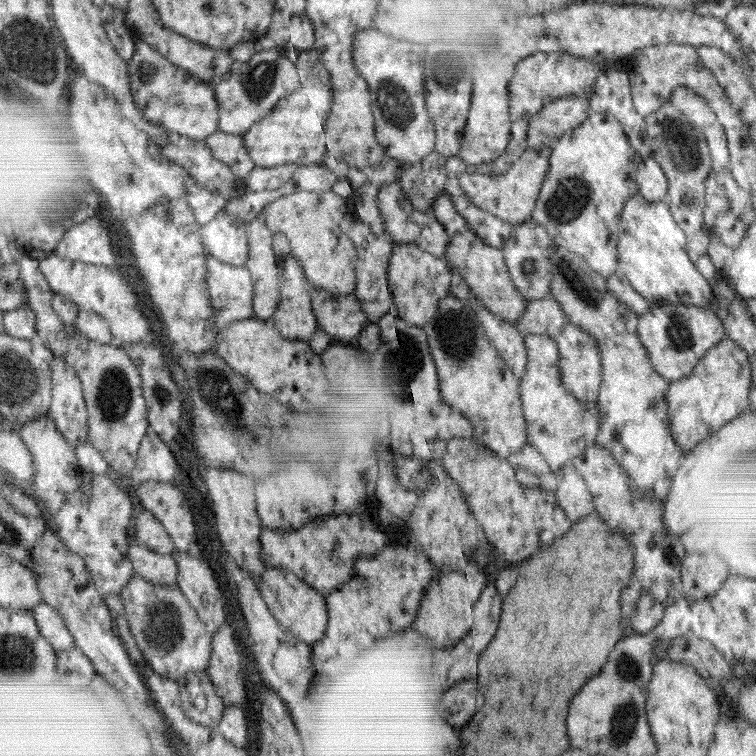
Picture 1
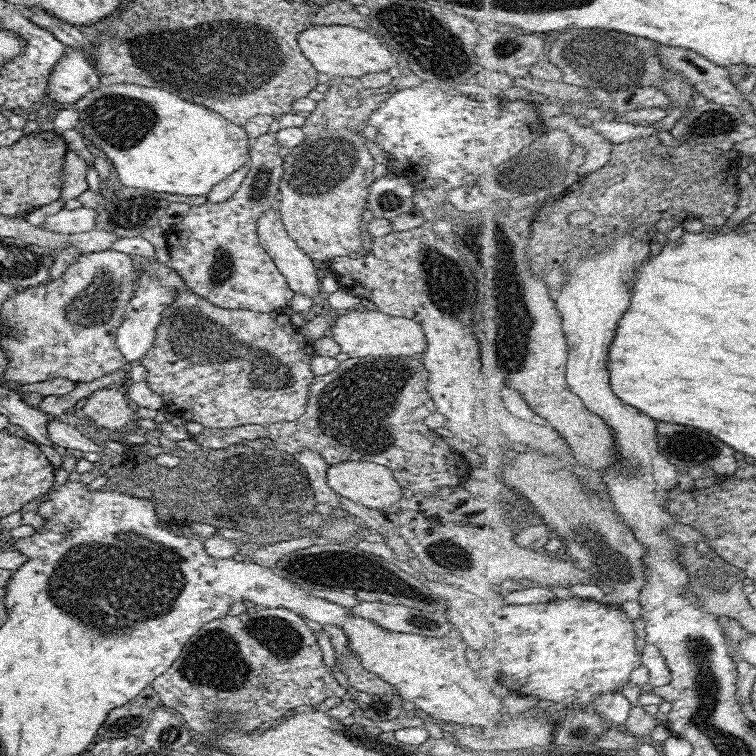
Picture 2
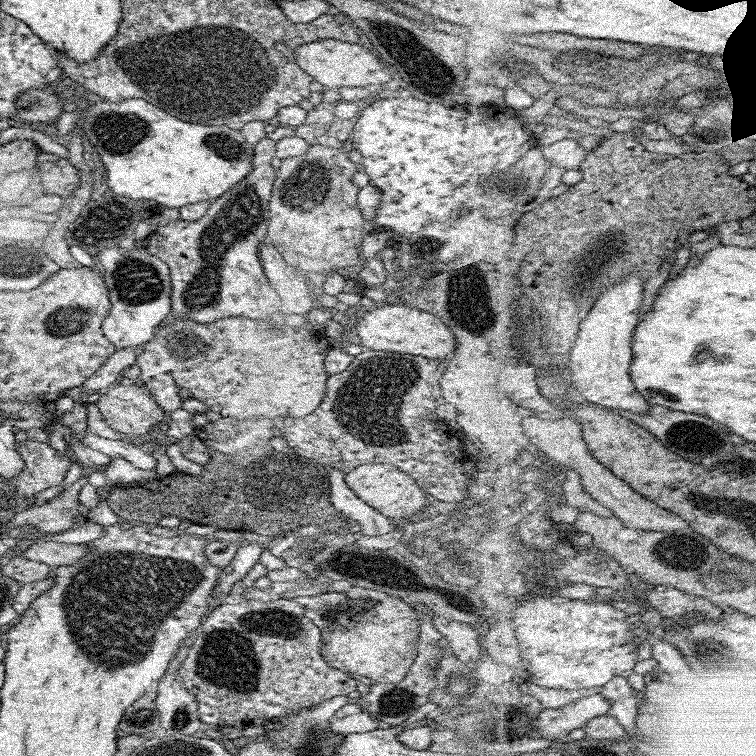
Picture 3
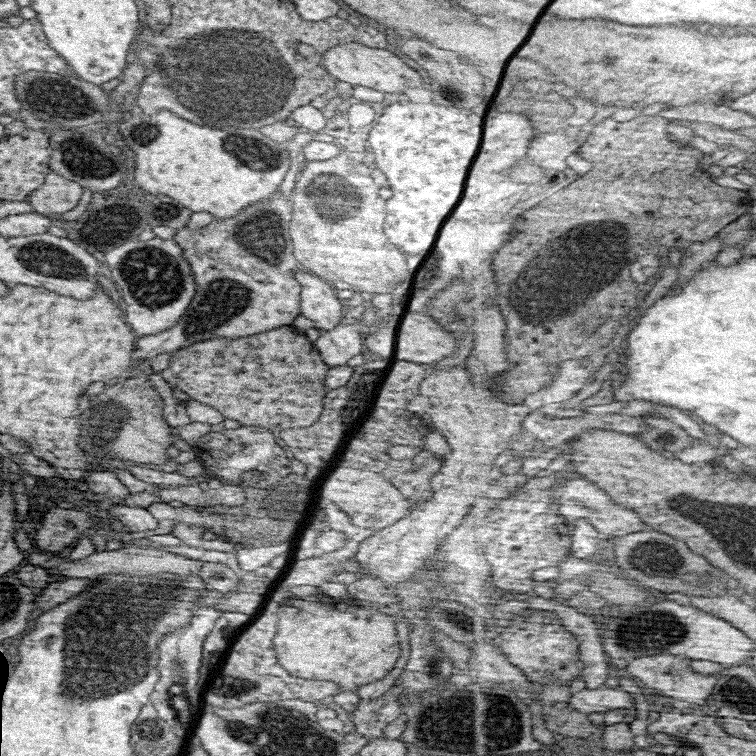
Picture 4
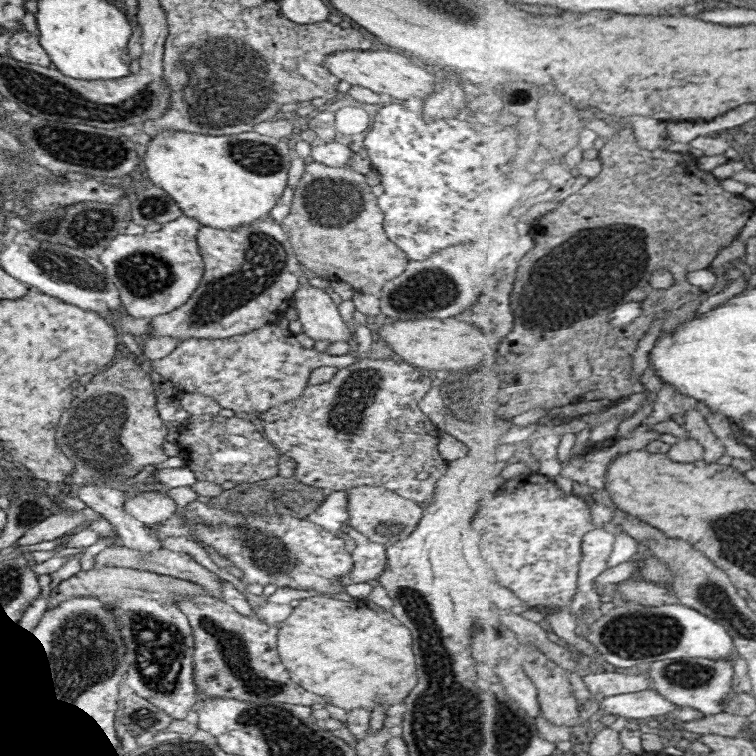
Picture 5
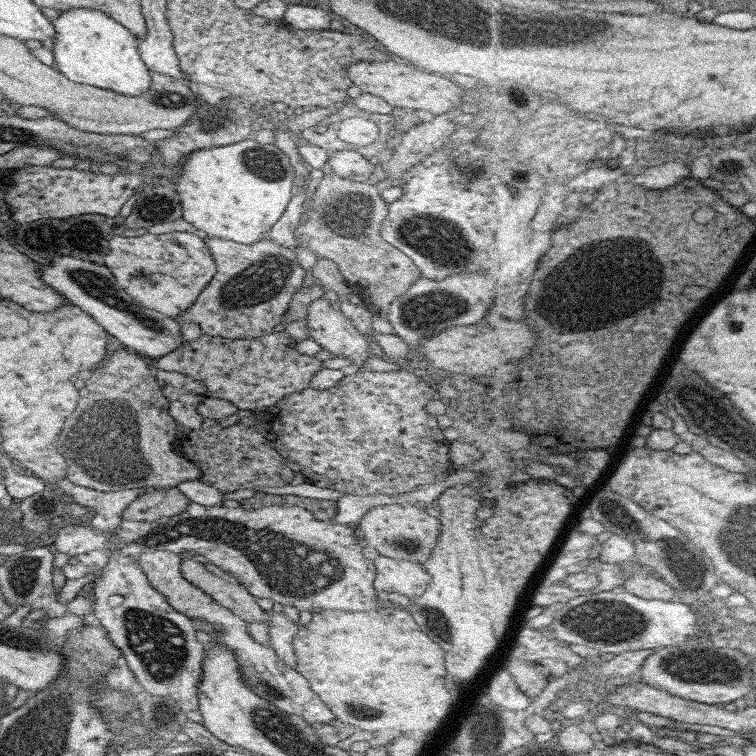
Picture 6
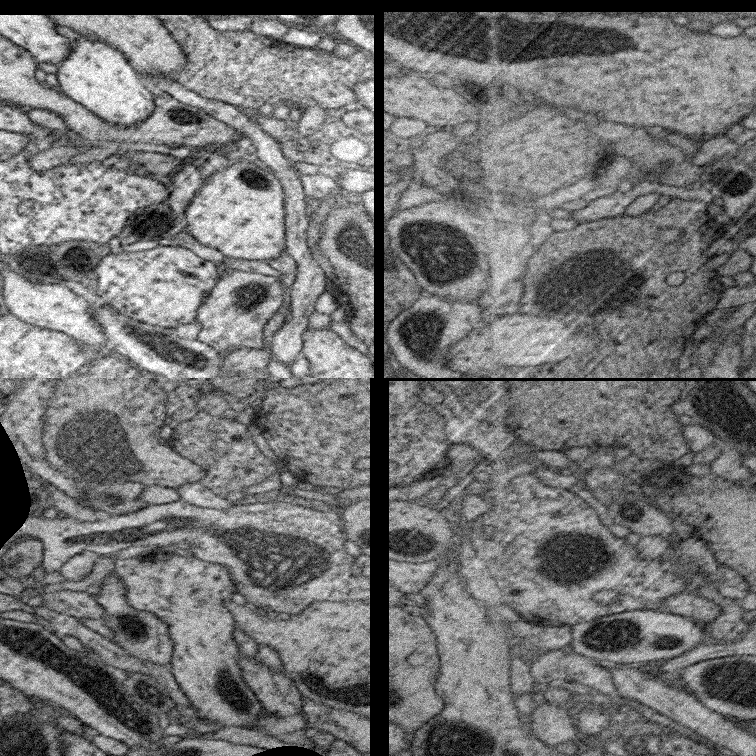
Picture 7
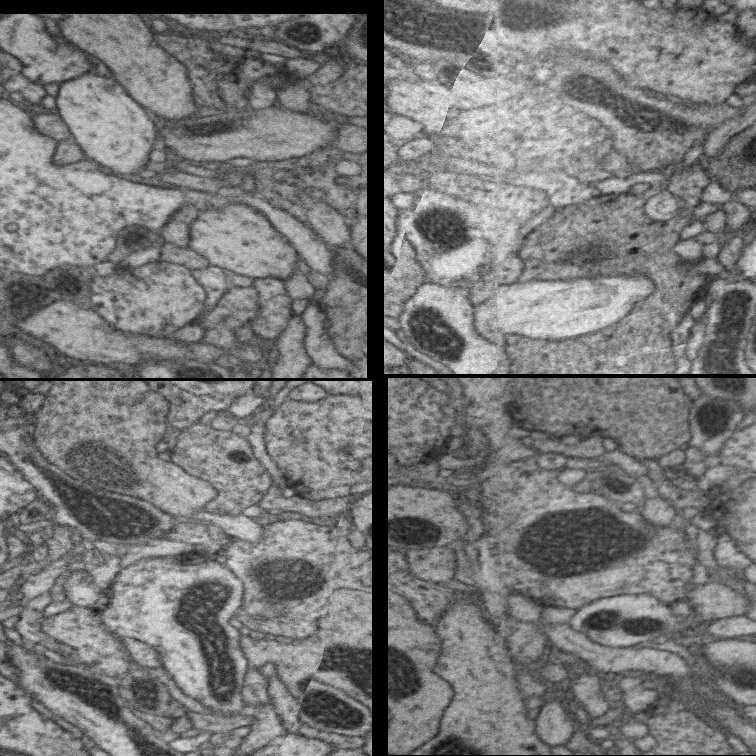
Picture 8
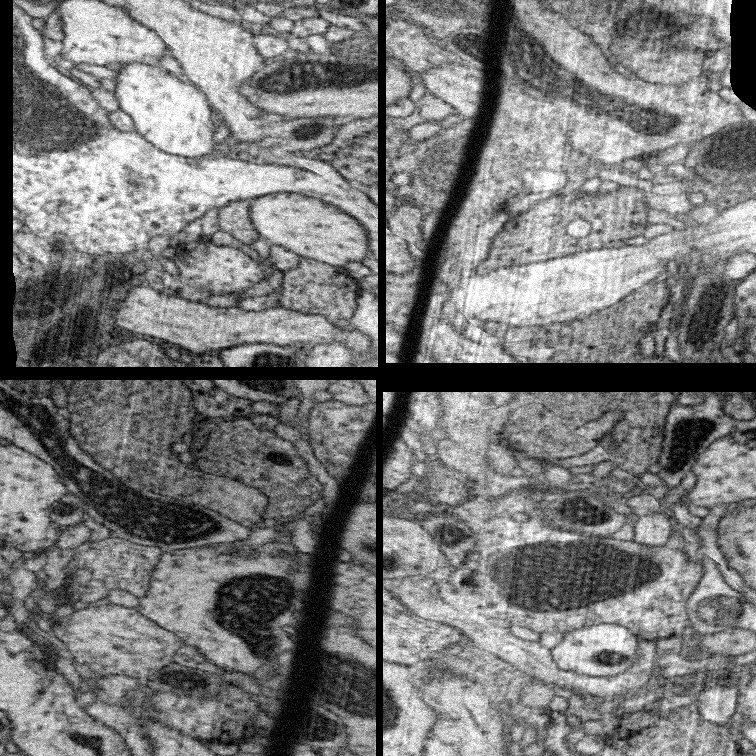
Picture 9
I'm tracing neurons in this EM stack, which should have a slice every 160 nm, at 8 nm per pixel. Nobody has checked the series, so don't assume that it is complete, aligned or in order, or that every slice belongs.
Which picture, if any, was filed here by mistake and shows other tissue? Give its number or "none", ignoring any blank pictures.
1

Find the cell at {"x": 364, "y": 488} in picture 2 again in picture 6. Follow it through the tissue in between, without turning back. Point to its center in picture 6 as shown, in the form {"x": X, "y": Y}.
{"x": 405, "y": 532}

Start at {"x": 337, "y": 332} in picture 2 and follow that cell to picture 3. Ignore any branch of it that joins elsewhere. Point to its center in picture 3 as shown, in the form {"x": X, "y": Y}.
{"x": 405, "y": 330}

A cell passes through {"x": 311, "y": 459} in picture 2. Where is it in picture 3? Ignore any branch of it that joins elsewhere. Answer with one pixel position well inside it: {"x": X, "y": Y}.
{"x": 341, "y": 498}

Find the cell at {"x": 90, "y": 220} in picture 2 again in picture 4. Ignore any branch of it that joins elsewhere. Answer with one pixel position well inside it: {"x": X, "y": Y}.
{"x": 29, "y": 224}

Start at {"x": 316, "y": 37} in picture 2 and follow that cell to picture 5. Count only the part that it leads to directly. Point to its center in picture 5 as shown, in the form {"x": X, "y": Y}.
{"x": 379, "y": 71}

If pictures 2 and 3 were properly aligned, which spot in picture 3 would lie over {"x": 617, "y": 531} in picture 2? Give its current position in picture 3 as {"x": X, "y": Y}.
{"x": 631, "y": 526}

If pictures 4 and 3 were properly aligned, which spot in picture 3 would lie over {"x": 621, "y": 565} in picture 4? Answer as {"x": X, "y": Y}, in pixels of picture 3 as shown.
{"x": 640, "y": 562}

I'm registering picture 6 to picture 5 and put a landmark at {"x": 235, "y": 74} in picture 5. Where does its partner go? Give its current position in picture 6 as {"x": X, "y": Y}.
{"x": 238, "y": 76}

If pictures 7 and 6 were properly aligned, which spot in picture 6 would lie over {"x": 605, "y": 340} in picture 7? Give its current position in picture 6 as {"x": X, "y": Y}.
{"x": 616, "y": 340}

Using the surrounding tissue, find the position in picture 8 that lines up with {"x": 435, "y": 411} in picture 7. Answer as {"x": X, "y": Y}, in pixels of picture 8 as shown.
{"x": 438, "y": 395}

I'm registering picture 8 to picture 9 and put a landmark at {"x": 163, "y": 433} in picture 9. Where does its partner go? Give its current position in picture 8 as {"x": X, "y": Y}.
{"x": 131, "y": 434}

